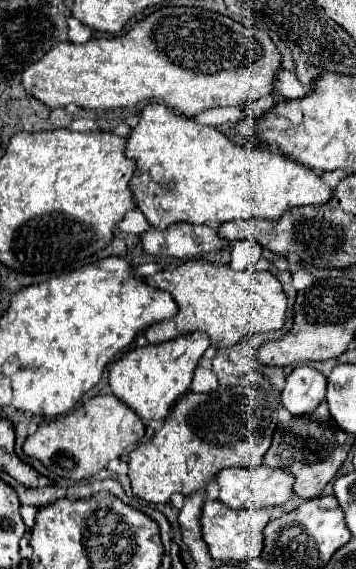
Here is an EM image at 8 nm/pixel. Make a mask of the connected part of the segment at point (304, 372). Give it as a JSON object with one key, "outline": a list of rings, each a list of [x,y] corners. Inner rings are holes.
{"outline":[[[301,365],[287,375],[287,385],[281,393],[283,407],[293,415],[307,415],[325,399],[327,379],[321,371]]]}

